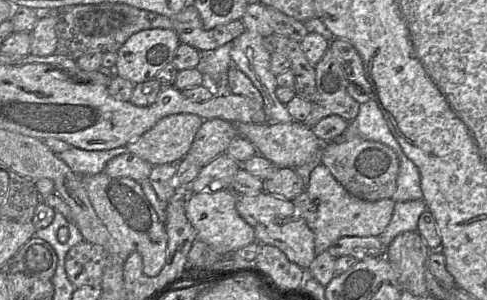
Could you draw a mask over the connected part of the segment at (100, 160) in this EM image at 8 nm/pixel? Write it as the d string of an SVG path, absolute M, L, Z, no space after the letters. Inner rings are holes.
M126 146L106 150L85 150L70 147L70 149L57 154L57 156L67 164L74 173L84 176L104 172L104 168L110 159L126 152L128 152Z

